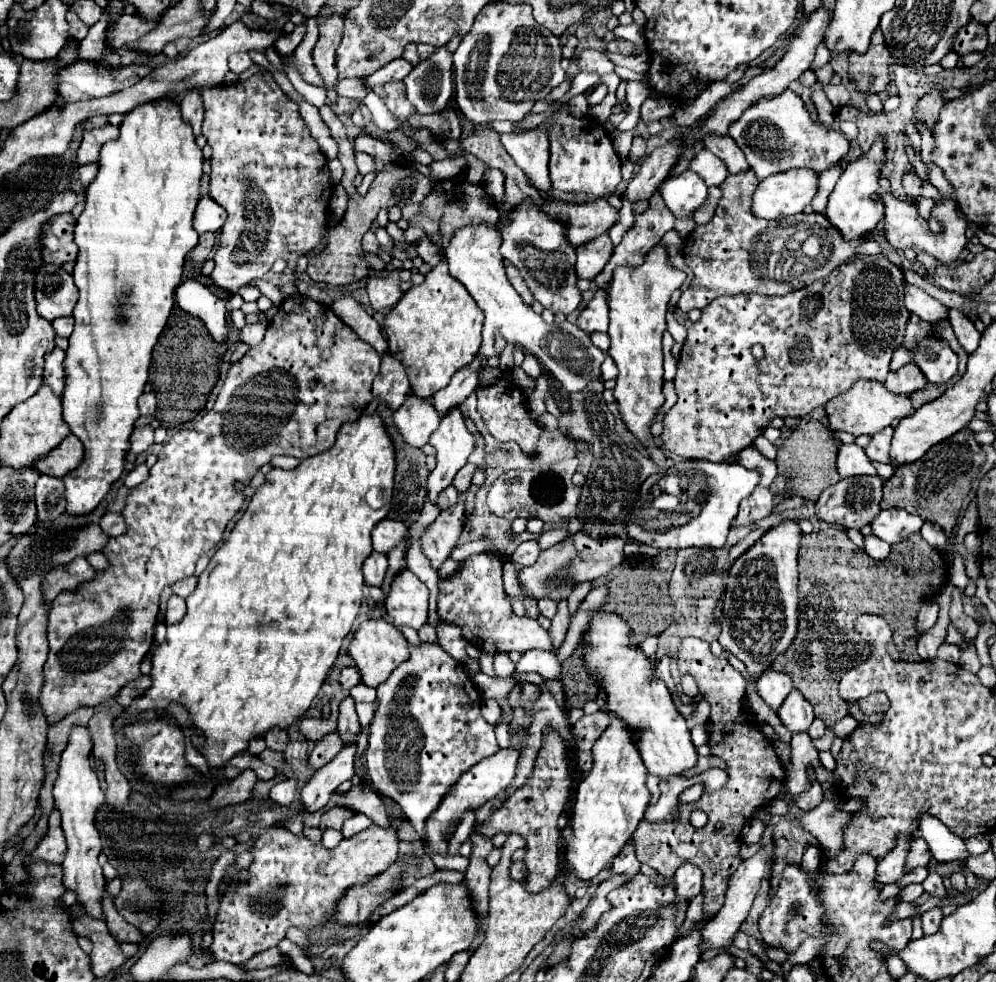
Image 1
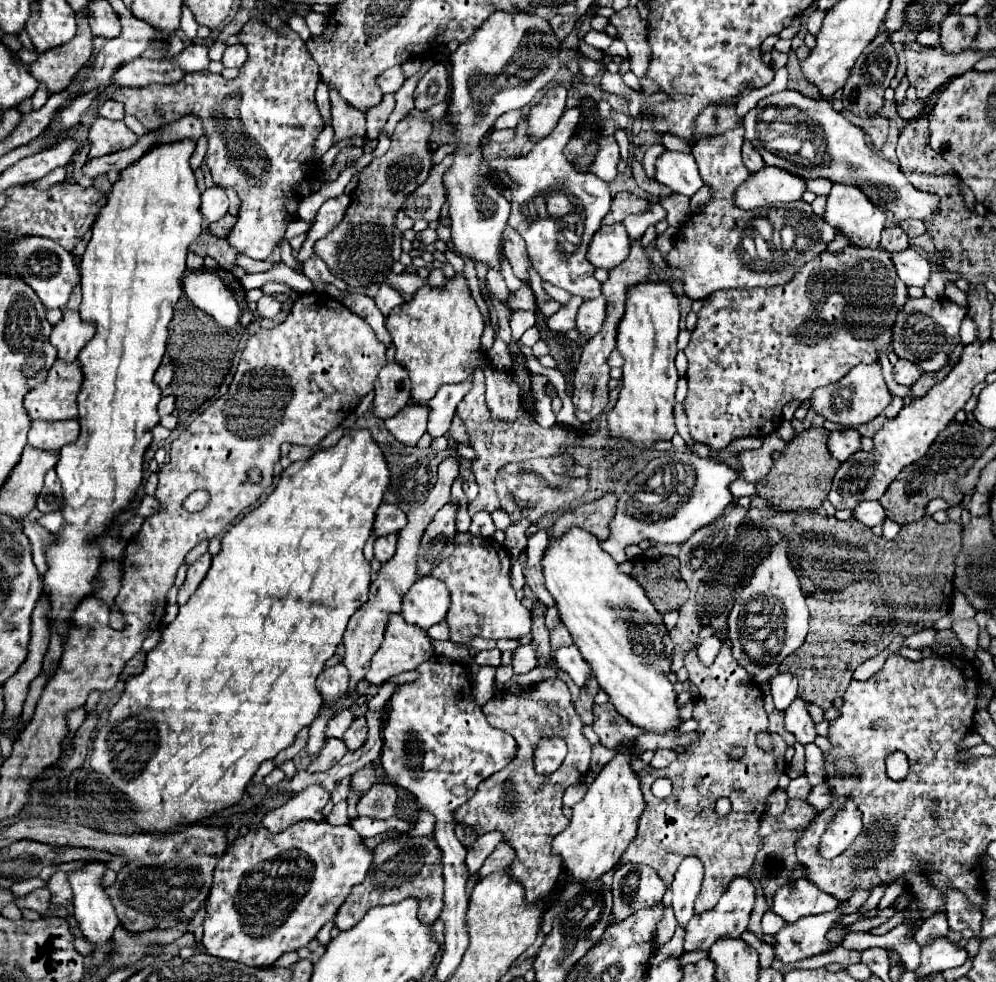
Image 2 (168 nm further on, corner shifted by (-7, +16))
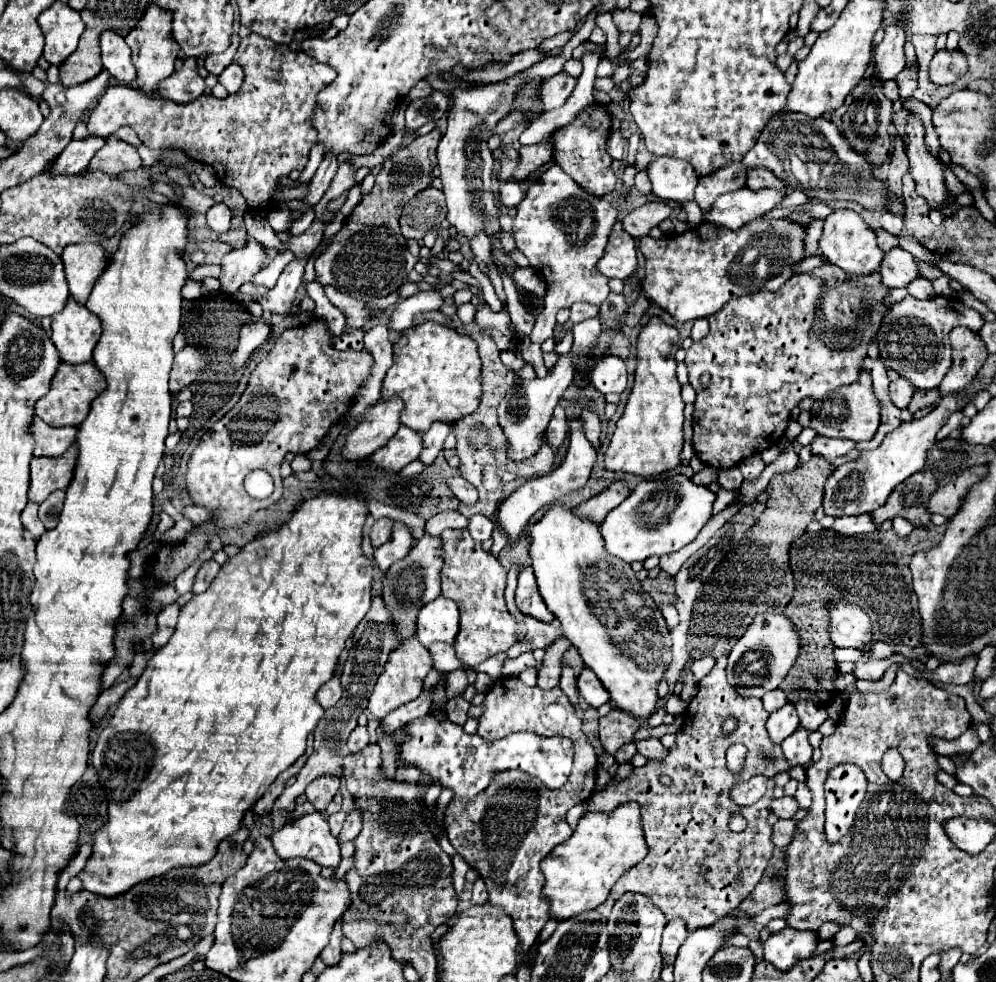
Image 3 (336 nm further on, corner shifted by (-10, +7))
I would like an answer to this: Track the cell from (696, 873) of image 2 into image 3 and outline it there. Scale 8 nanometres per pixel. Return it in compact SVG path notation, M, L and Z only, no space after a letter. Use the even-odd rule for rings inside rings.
M676 917L672 919L666 929L664 929L664 935L662 935L662 957L666 963L674 963L676 959L676 953L680 949L680 945L684 943L684 939L688 937L688 927L684 925L684 919Z

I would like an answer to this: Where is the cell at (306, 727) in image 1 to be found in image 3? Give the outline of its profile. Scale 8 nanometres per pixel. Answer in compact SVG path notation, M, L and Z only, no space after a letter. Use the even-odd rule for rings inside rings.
M358 725L358 727L350 733L350 737L348 737L348 749L350 749L352 753L356 753L356 751L360 751L362 747L366 747L368 741L370 741L370 737L368 737L368 729Z

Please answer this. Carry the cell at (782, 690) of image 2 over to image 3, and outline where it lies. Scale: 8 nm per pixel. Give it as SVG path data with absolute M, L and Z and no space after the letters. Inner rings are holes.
M788 701L784 707L780 707L778 711L770 713L766 729L768 729L770 739L774 743L782 743L782 739L792 735L798 729L798 725L800 725L800 721L798 721L796 707L794 707L792 701Z

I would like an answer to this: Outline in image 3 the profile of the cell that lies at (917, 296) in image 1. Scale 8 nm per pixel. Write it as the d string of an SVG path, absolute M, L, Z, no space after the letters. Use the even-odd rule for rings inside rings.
M894 247L890 253L884 255L884 261L880 265L880 275L882 275L882 283L890 289L908 287L908 283L922 277L914 257L900 247Z

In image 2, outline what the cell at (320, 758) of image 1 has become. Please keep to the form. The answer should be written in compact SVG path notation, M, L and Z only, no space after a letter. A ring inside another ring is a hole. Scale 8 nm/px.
M329 738L325 742L325 748L321 748L321 752L317 754L317 758L311 760L311 764L307 766L307 772L327 772L329 768L333 768L341 758L345 756L345 744L339 738Z

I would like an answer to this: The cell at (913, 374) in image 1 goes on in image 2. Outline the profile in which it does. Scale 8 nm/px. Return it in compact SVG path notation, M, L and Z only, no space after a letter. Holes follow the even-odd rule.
M899 360L893 368L895 382L903 384L903 386L913 386L921 374L923 374L921 368L917 368L917 364L909 364L909 360Z

